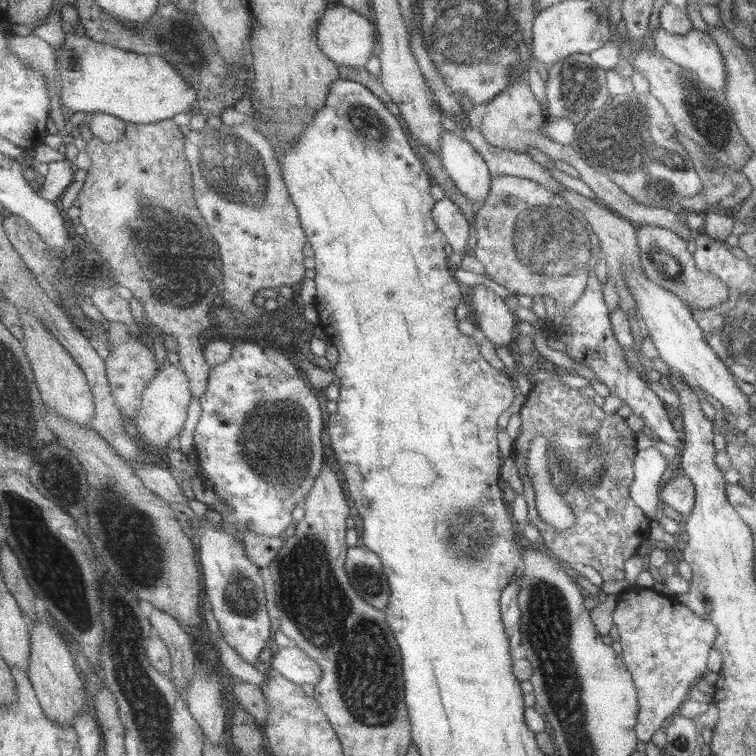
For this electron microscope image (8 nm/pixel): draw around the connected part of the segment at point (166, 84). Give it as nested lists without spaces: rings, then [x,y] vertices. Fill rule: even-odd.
[[[67,32],[61,48],[56,49],[58,56],[58,74],[62,86],[62,101],[69,112],[98,112],[111,114],[133,124],[151,124],[171,119],[175,114],[191,112],[197,100],[197,91],[188,84],[177,68],[171,66],[161,56],[147,56],[117,48],[111,44],[103,44],[89,37],[79,36],[77,32]]]

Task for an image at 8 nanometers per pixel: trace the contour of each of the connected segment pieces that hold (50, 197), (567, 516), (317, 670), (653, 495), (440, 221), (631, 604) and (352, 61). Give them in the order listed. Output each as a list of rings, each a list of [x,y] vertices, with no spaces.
[[[67,159],[51,161],[48,174],[39,190],[40,195],[49,202],[59,202],[67,188],[73,184],[73,180],[75,180],[74,172],[75,165]]]
[[[533,436],[526,452],[526,473],[534,490],[534,508],[543,523],[561,532],[573,527],[575,517],[564,495],[551,482],[547,461],[547,439]]]
[[[295,645],[279,648],[270,664],[273,672],[297,684],[315,686],[323,676],[321,665],[302,648]]]
[[[652,446],[637,451],[634,458],[633,478],[629,485],[629,496],[637,508],[649,519],[656,520],[659,480],[668,462]]]
[[[446,196],[443,200],[438,200],[435,203],[432,215],[441,232],[445,233],[453,251],[460,255],[467,254],[471,223],[459,206]]]
[[[638,587],[622,590],[617,594],[616,605],[612,612],[612,624],[618,630],[622,648],[620,656],[636,690],[637,724],[634,732],[637,741],[647,743],[651,736],[665,724],[668,716],[679,712],[681,704],[688,698],[689,686],[695,684],[708,672],[705,667],[707,654],[712,648],[717,631],[709,621],[695,616],[674,597],[661,595],[651,588]]]
[[[341,4],[329,9],[324,18],[320,20],[319,46],[339,66],[363,68],[372,59],[377,33],[379,33],[378,28],[372,18],[363,16],[360,12]]]

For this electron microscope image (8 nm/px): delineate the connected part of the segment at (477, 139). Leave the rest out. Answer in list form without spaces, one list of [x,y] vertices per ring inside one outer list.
[[[465,125],[460,127],[460,132],[462,137],[469,141],[481,153],[481,156],[484,156],[484,159],[488,161],[493,175],[526,178],[557,194],[561,189],[565,189],[554,178],[551,178],[550,174],[547,174],[544,168],[531,159],[527,153],[518,153],[514,150],[502,149],[492,145],[485,134],[482,133],[481,128]]]

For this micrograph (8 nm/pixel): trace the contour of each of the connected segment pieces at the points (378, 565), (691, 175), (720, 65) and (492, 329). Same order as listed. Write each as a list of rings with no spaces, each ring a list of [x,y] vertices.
[[[367,546],[350,547],[346,569],[357,592],[373,606],[385,610],[392,588],[382,558]]]
[[[649,92],[617,95],[601,108],[588,111],[581,122],[574,125],[570,147],[581,160],[608,176],[627,196],[643,206],[667,209],[681,197],[693,196],[701,188],[687,152],[676,141],[666,110]]]
[[[660,26],[651,31],[651,40],[655,50],[659,51],[665,58],[671,60],[682,68],[689,69],[708,88],[724,94],[725,69],[724,62],[715,41],[705,32],[691,27],[683,36],[671,36]]]
[[[483,284],[474,286],[473,320],[477,329],[496,347],[509,346],[513,340],[513,312],[507,308],[507,302]]]

